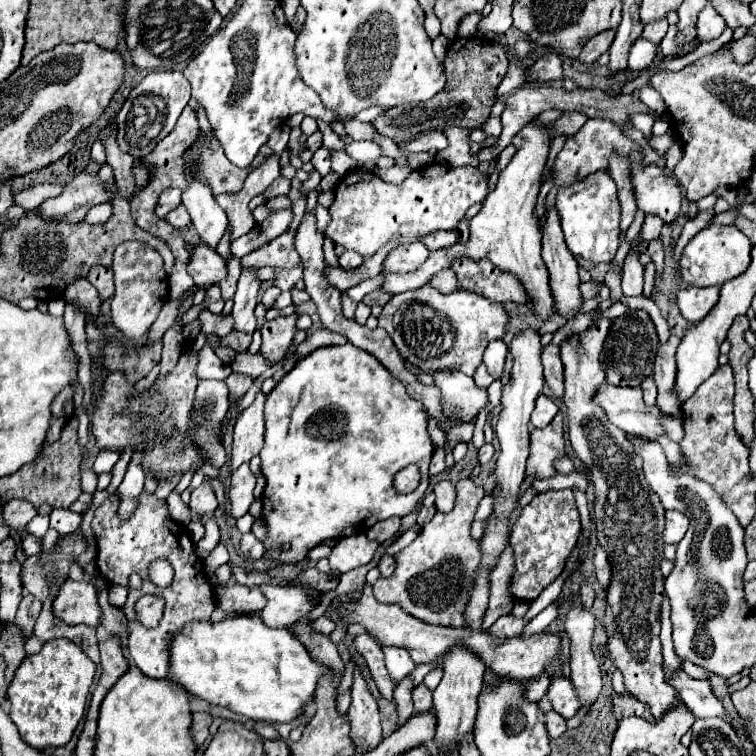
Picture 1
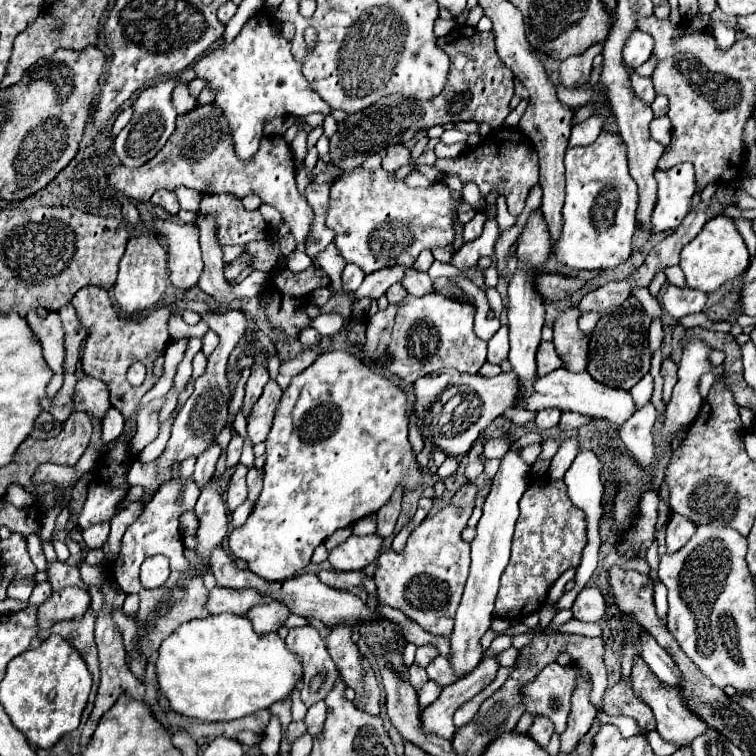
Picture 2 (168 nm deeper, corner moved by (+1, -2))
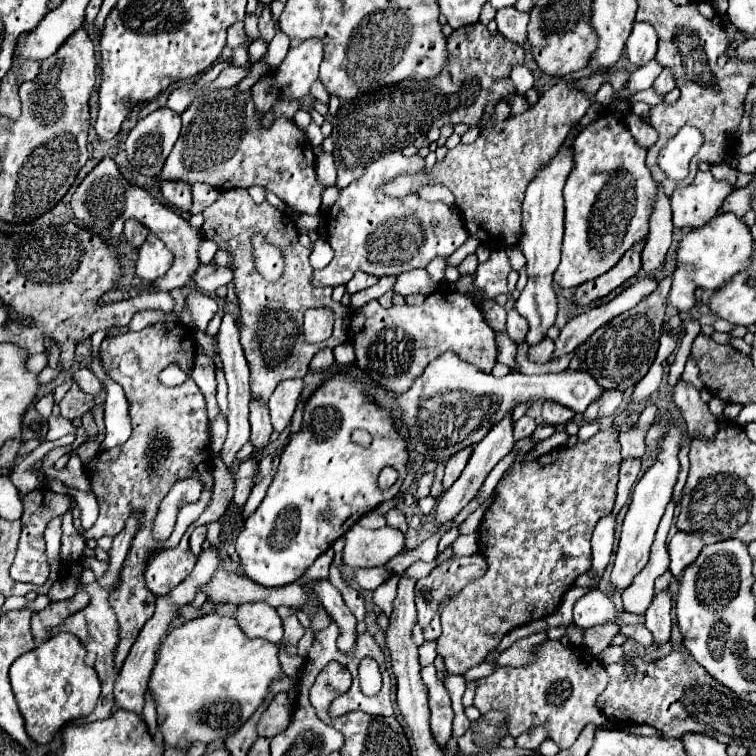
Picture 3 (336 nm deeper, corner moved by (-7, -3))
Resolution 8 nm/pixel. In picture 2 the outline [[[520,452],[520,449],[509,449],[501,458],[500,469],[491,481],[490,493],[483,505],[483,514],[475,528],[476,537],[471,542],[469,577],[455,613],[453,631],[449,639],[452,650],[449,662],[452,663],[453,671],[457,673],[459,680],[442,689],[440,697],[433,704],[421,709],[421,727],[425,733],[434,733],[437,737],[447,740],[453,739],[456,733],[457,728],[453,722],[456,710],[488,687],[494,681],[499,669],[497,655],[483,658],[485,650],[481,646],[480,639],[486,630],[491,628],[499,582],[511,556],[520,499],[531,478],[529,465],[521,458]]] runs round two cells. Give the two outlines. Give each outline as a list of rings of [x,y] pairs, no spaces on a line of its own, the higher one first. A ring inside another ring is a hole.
[[[509,449],[501,458],[500,469],[491,481],[490,493],[483,505],[483,514],[475,528],[476,537],[471,542],[469,577],[455,613],[453,631],[450,633],[449,639],[452,650],[449,662],[452,663],[453,671],[459,677],[472,673],[472,670],[479,666],[485,653],[480,639],[486,630],[491,628],[499,582],[511,556],[512,538],[519,516],[520,499],[531,478],[529,465],[521,458],[520,452],[520,449]]]
[[[497,655],[483,658],[472,673],[459,677],[454,684],[442,689],[440,697],[433,704],[421,709],[421,727],[425,733],[453,739],[457,729],[453,722],[454,713],[488,687],[494,681],[498,669]]]

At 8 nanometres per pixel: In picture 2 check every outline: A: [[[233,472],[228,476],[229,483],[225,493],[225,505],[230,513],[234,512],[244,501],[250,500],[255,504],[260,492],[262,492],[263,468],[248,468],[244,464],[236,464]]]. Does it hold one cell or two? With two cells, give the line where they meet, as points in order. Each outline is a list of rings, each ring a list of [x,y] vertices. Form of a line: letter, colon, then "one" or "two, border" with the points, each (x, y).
A: two, border (249, 469), (245, 474), (247, 487), (247, 495), (245, 497), (247, 499)

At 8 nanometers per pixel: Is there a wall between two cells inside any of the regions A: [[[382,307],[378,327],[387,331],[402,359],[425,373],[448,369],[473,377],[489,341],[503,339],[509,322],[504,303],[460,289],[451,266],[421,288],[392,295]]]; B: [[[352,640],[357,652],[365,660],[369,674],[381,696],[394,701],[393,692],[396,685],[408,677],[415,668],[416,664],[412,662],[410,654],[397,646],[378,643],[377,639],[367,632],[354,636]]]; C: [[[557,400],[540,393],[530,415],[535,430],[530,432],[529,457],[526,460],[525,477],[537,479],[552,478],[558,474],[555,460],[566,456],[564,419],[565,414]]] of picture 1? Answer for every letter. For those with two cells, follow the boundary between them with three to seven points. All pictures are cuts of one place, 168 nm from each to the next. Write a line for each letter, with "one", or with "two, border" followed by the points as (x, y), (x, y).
A: two, border (428, 284), (442, 293), (449, 293), (459, 289)
B: two, border (379, 643), (385, 669), (390, 679), (396, 684)
C: two, border (561, 410), (546, 425), (534, 428)

